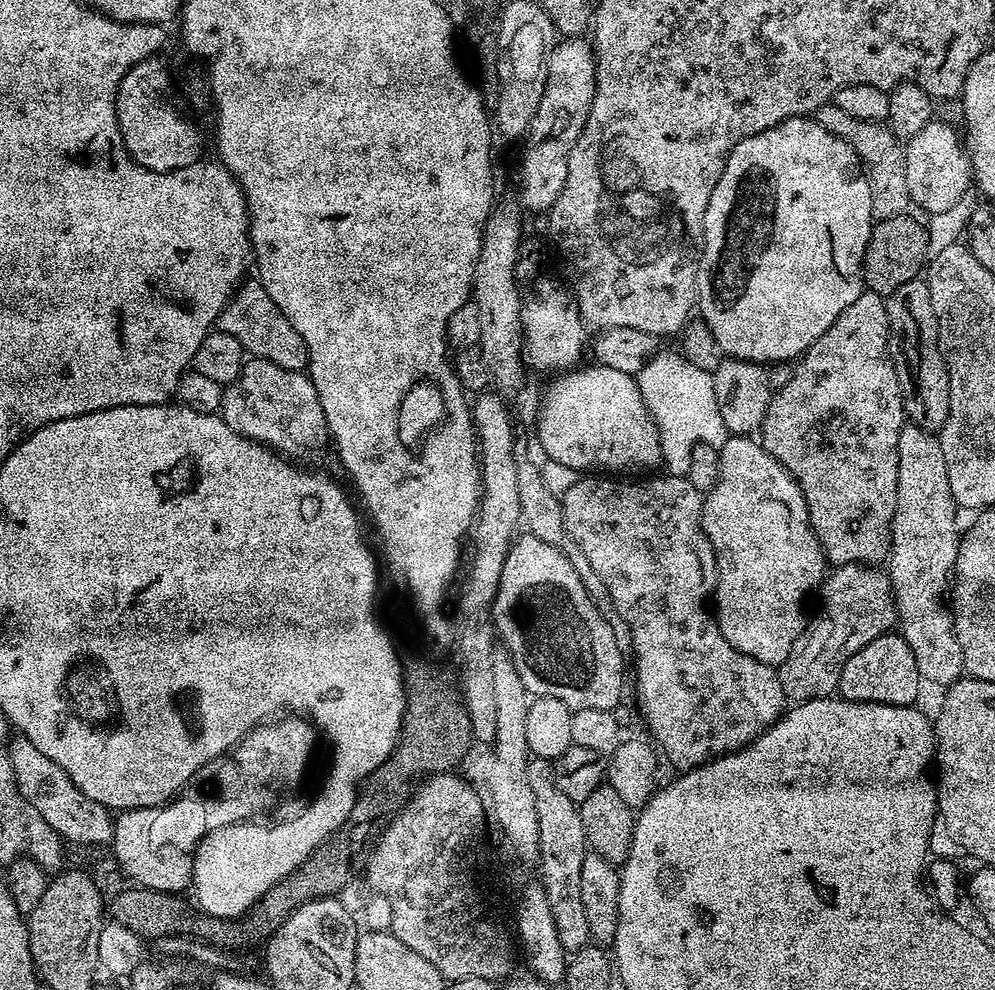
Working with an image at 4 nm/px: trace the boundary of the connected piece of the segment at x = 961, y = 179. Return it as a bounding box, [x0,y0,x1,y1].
[904,120,974,215]

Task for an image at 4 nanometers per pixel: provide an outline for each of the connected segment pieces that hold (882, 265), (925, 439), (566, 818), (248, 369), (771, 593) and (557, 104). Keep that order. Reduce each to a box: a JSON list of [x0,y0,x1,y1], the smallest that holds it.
[[864,214,929,297],[886,422,965,686],[528,759,590,954],[218,358,330,466],[700,435,826,666],[518,38,596,212]]

